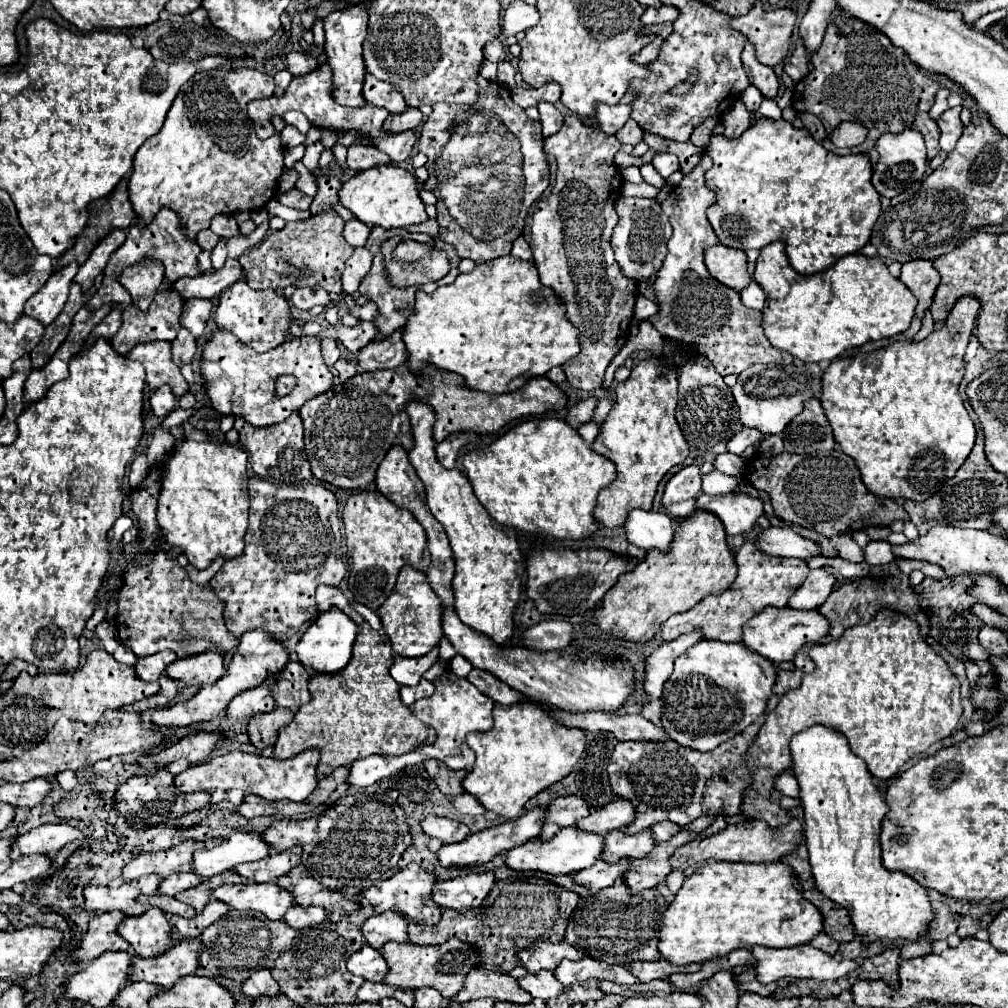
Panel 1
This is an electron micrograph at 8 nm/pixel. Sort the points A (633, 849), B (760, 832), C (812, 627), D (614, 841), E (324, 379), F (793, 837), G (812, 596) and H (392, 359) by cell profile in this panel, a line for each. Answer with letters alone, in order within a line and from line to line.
A D
B F
C
E
G
H

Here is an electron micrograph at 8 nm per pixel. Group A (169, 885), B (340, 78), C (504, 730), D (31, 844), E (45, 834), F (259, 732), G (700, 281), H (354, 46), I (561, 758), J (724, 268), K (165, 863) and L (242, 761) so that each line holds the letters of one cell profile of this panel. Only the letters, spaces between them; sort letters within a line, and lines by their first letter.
A
B H
C I
D E
F
G
J
K
L

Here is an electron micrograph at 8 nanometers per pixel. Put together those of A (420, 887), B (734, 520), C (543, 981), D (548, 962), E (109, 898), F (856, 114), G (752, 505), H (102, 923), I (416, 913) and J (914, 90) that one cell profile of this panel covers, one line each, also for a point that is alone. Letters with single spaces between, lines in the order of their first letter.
A I
B G
C
D
E
F J
H

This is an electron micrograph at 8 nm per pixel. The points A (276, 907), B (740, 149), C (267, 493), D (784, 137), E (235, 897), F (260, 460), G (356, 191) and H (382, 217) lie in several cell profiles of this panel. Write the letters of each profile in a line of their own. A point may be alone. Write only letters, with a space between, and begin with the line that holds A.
A E
B D
C
F
G H

